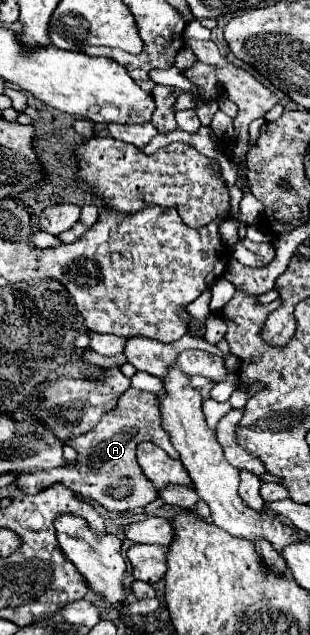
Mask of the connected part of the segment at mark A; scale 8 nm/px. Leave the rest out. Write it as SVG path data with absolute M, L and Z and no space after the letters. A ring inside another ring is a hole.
M128 388L120 400L118 406L114 410L110 410L98 426L94 426L90 432L84 432L82 436L74 436L68 446L72 446L78 452L78 458L64 466L64 468L54 468L54 470L46 470L46 472L36 472L36 474L22 474L16 482L16 486L24 492L24 494L38 494L44 488L50 488L52 484L60 482L66 488L70 488L72 492L76 492L82 500L90 500L90 502L98 502L100 506L104 506L104 510L108 512L130 512L136 514L138 510L142 510L146 504L150 504L156 498L156 488L150 480L146 480L142 468L136 462L136 446L140 442L154 442L156 446L160 446L170 458L178 460L178 452L174 450L174 446L170 444L168 434L164 432L162 424L160 424L160 408L158 408L158 400L152 392L138 392L136 388ZM118 480L130 480L134 484L134 490L128 498L124 500L114 500L110 496L104 494L106 486L118 482Z

